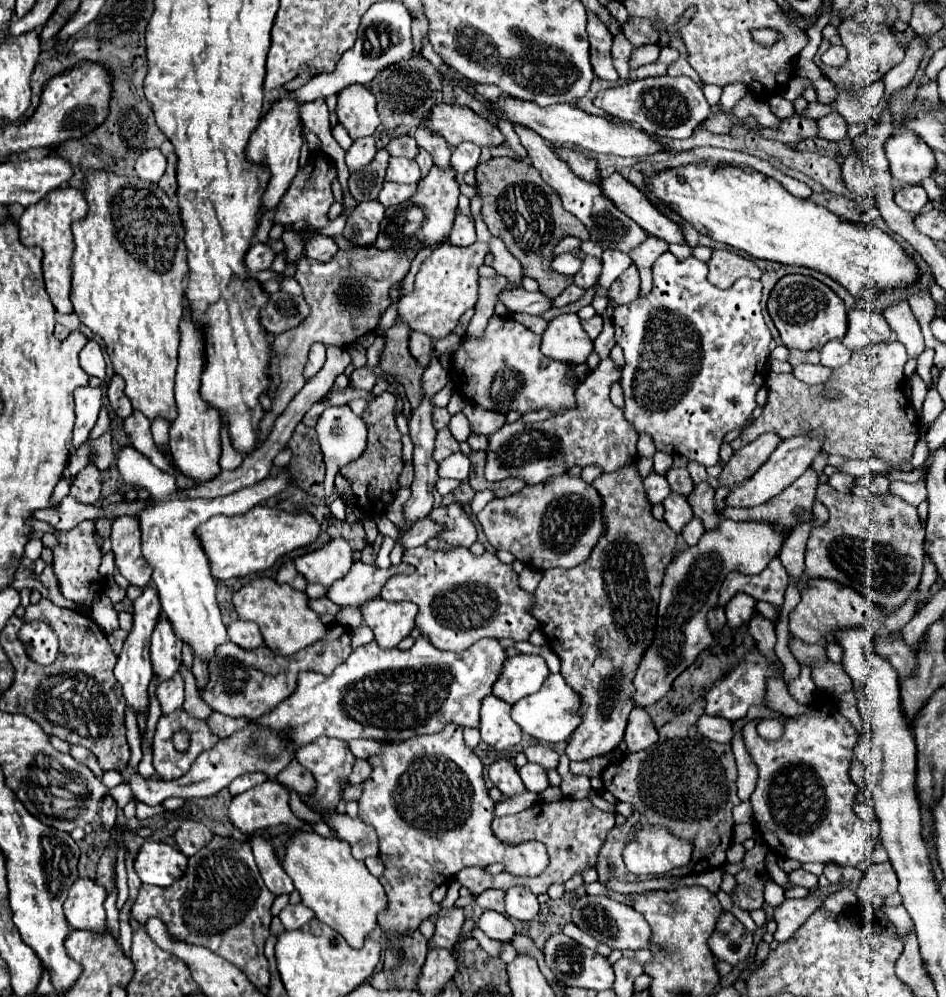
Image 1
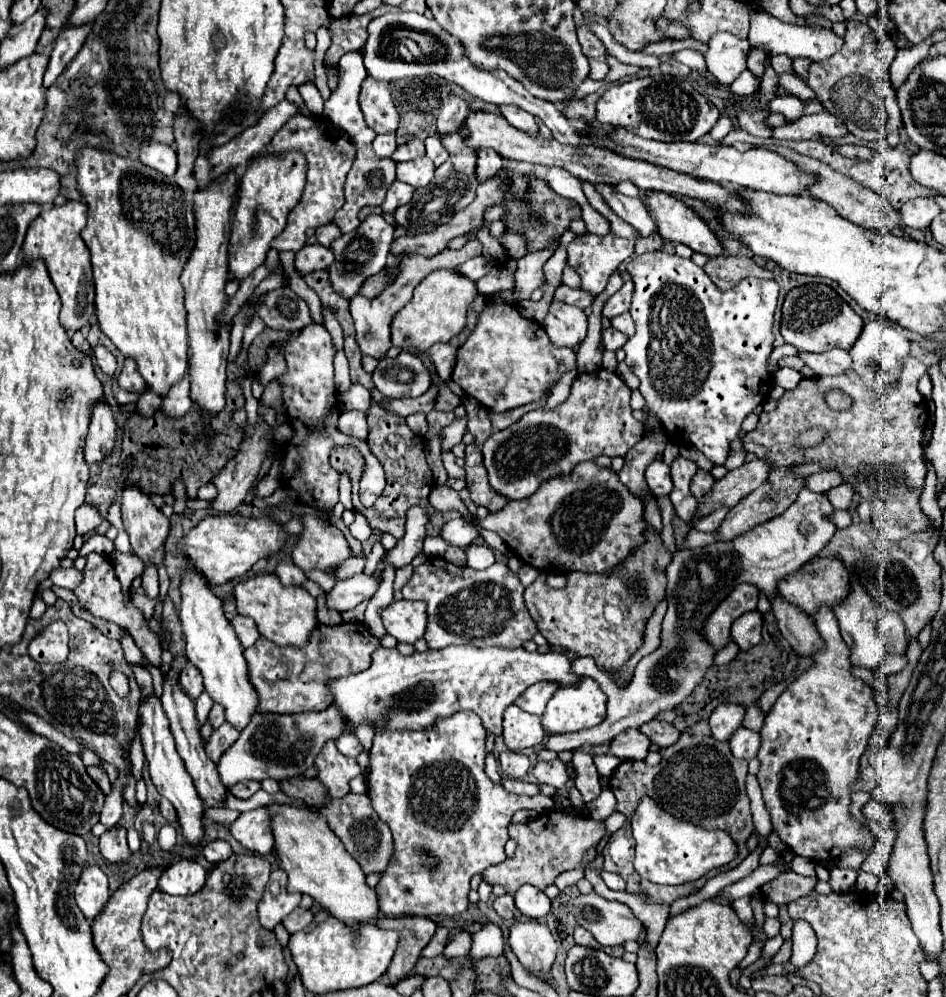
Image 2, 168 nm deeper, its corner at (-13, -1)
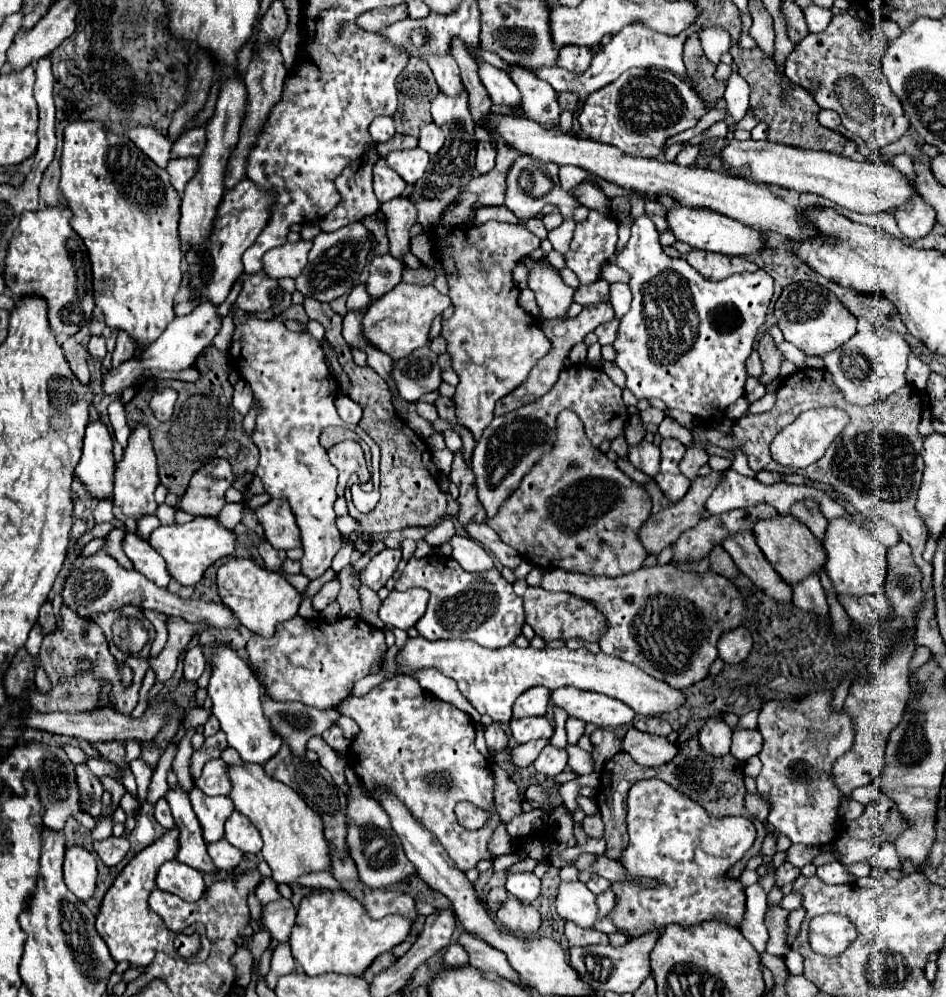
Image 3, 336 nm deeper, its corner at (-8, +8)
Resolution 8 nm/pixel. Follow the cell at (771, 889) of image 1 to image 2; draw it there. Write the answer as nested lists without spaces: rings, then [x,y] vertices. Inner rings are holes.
[[[796,920],[794,930],[792,930],[792,942],[794,942],[794,946],[792,946],[792,958],[790,958],[790,962],[796,968],[802,968],[816,954],[816,936],[814,936],[812,926],[808,926],[808,922]]]

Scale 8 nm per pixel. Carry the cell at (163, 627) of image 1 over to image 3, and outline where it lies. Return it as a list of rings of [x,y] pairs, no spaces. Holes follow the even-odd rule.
[[[193,785],[191,793],[191,805],[193,805],[193,811],[203,827],[203,837],[207,843],[211,841],[219,841],[223,839],[223,825],[225,825],[225,819],[233,813],[233,805],[231,805],[231,799],[229,797],[207,797],[201,793],[201,789],[197,785]]]

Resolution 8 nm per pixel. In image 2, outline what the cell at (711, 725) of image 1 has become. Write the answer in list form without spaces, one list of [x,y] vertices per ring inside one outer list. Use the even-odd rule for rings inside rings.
[[[740,728],[736,730],[736,736],[732,736],[728,740],[730,744],[730,750],[736,758],[744,758],[744,760],[752,760],[756,758],[758,750],[760,750],[760,734],[758,732],[752,732],[748,728]]]

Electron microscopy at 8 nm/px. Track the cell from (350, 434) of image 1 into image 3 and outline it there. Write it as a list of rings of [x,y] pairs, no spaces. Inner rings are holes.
[[[339,395],[337,401],[335,401],[335,405],[337,405],[337,411],[339,411],[339,415],[341,415],[341,419],[345,423],[357,425],[361,421],[361,407],[351,397]]]

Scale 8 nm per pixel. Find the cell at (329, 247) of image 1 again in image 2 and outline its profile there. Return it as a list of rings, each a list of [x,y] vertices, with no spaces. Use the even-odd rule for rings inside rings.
[[[320,244],[304,246],[300,252],[296,252],[294,258],[294,268],[300,276],[306,276],[316,270],[324,270],[330,264],[332,264],[332,250]]]

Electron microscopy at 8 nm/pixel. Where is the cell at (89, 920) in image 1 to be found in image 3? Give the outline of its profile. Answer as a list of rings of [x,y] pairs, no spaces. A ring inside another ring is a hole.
[[[67,847],[65,851],[65,885],[75,893],[79,901],[87,901],[95,891],[97,861],[83,847]]]

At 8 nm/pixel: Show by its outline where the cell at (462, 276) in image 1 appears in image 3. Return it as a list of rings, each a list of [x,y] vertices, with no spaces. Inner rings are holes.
[[[399,283],[391,293],[385,293],[379,301],[373,301],[363,319],[365,339],[377,349],[391,355],[391,359],[407,357],[411,351],[429,345],[431,323],[451,307],[451,297],[439,293],[433,285],[407,285]]]

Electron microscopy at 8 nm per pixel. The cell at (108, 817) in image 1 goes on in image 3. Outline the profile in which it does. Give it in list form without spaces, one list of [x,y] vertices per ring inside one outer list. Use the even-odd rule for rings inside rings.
[[[109,835],[103,841],[93,841],[93,849],[99,855],[99,859],[105,865],[111,867],[111,865],[117,865],[127,855],[127,851],[129,851],[129,839],[127,837]]]

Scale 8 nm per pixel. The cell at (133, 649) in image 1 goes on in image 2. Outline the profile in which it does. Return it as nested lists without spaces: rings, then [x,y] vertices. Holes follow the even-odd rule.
[[[150,696],[146,702],[140,702],[140,734],[144,742],[144,754],[150,764],[150,776],[160,796],[172,802],[178,814],[178,822],[182,826],[184,842],[190,846],[202,844],[204,828],[202,828],[202,816],[204,816],[204,802],[200,802],[200,796],[196,794],[196,788],[192,784],[190,774],[184,770],[184,762],[180,762],[180,756],[176,752],[176,744],[172,738],[172,732],[168,730],[168,718],[160,706],[160,700],[156,696]]]

